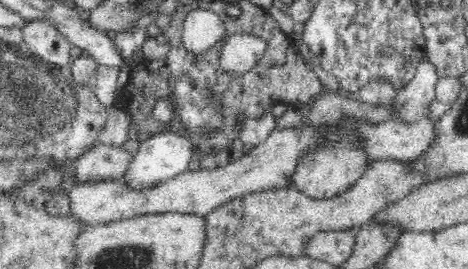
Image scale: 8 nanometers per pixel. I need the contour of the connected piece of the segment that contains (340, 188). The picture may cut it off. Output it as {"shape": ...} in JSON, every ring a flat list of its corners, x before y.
{"shape":[[345,114,337,124,325,123,320,126,318,141,313,147,305,148,299,155,295,165,292,181,295,187,313,200,333,198,348,189,365,174,370,166,369,153,365,149,362,129,371,126,370,123,356,116]]}

